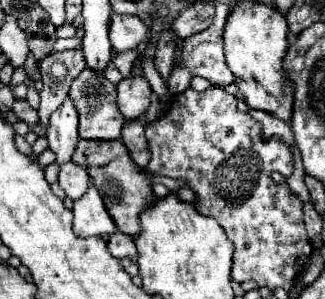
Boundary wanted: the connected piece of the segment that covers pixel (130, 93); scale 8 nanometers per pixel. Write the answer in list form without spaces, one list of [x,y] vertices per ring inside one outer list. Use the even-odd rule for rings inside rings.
[[[131,76],[117,84],[117,106],[125,118],[139,118],[151,98],[151,86],[145,76]]]

